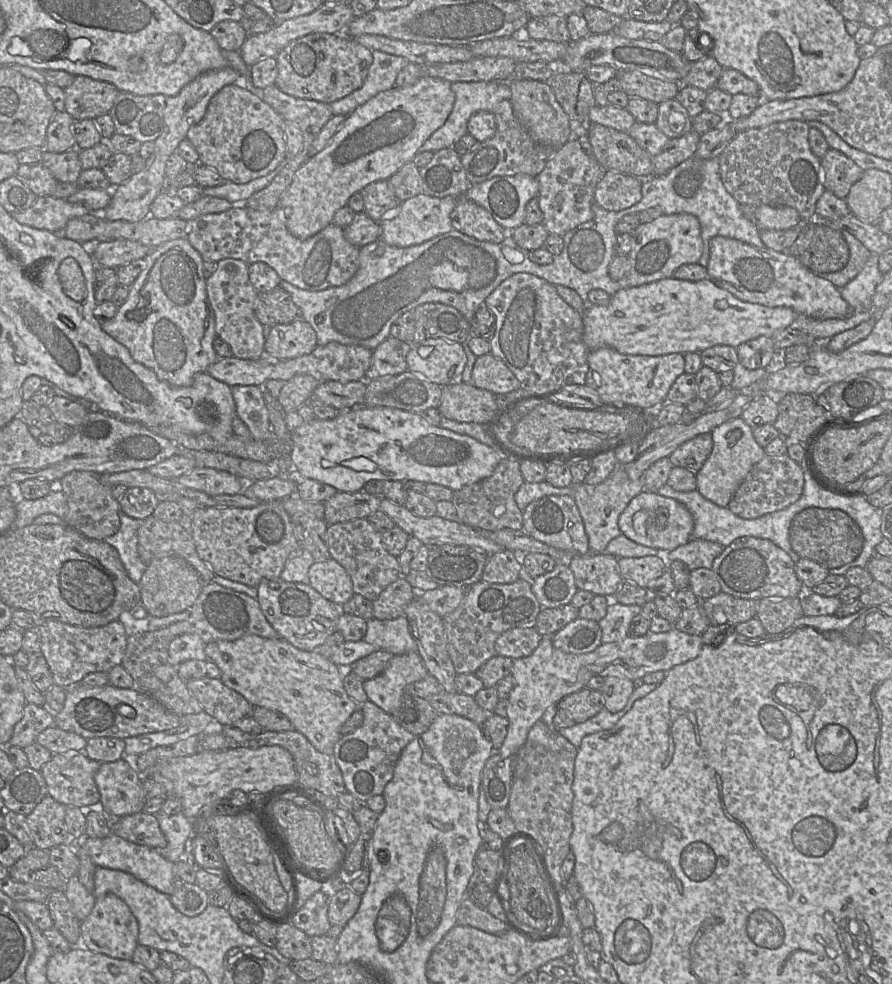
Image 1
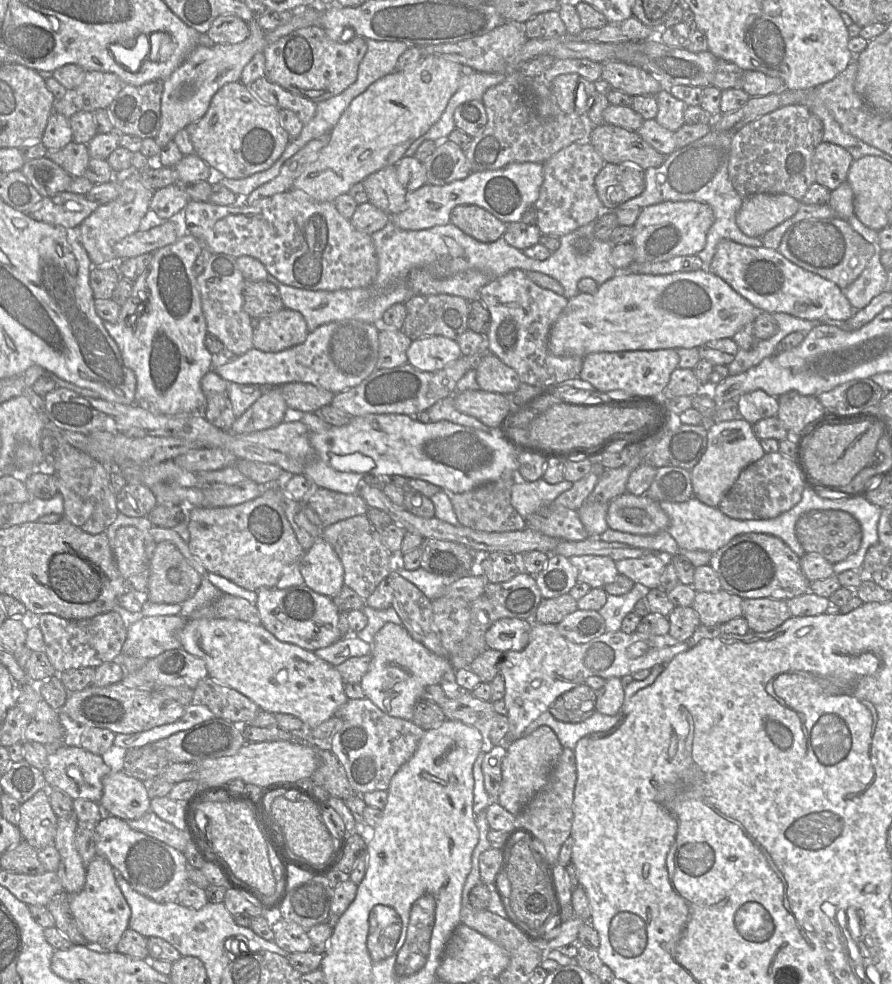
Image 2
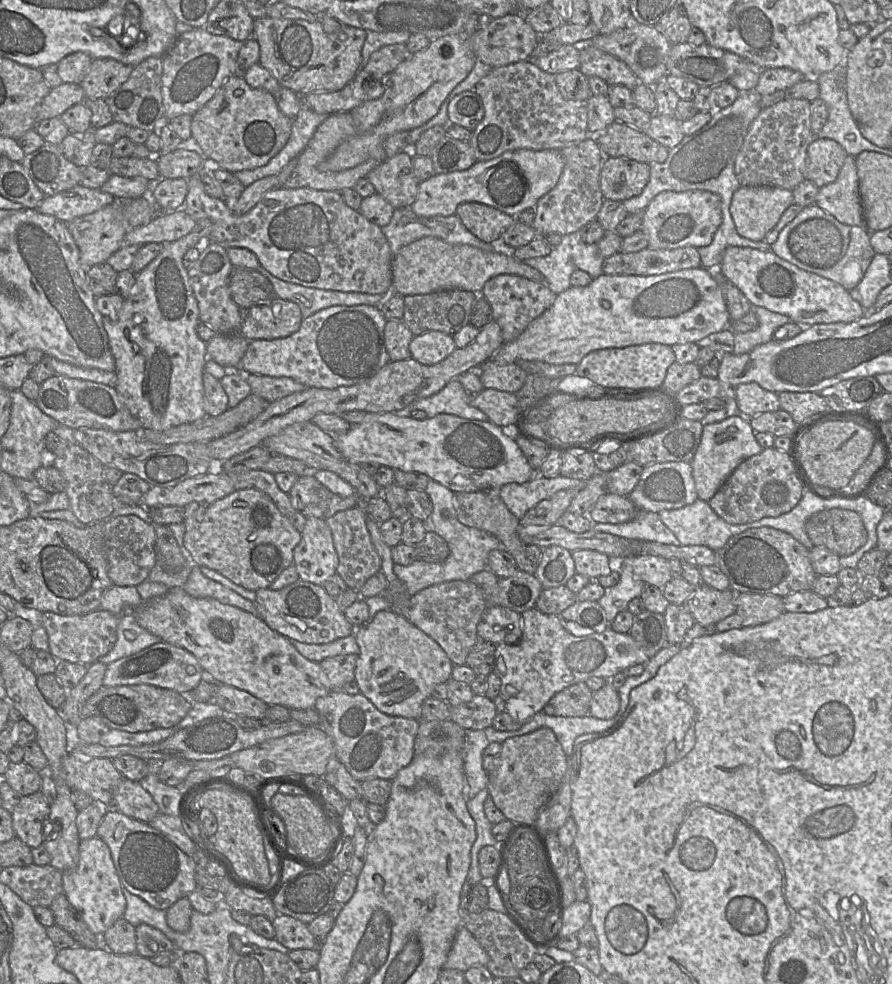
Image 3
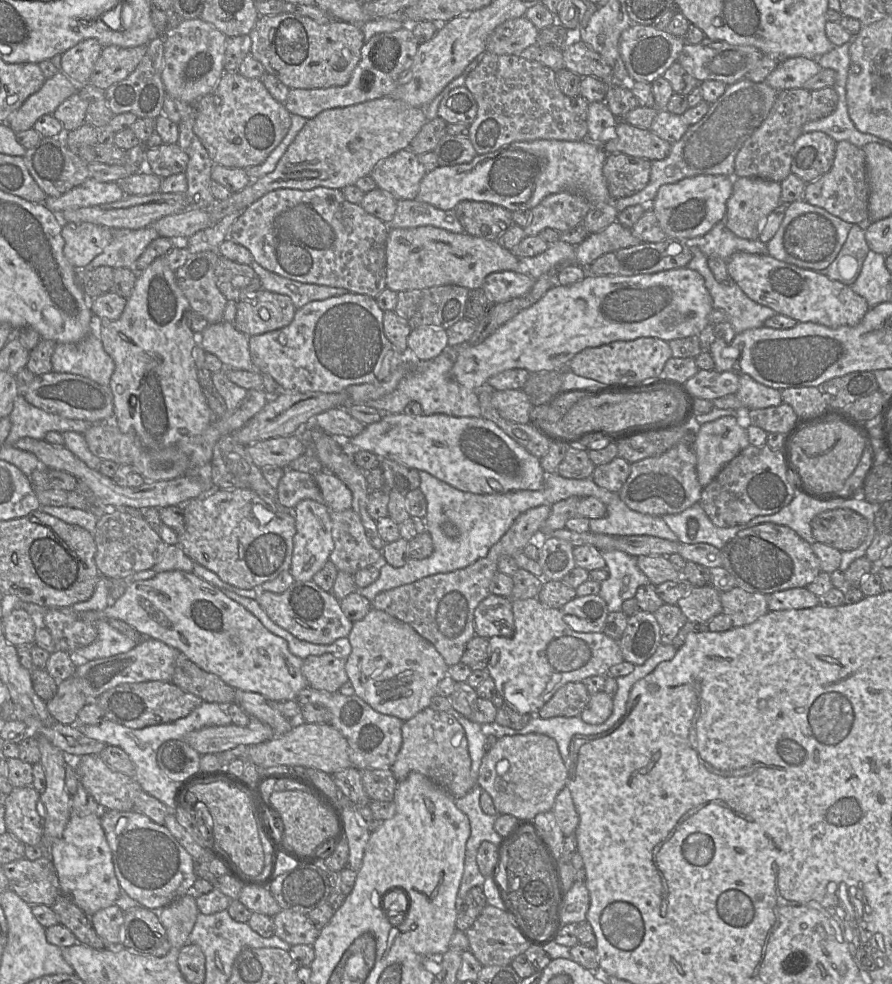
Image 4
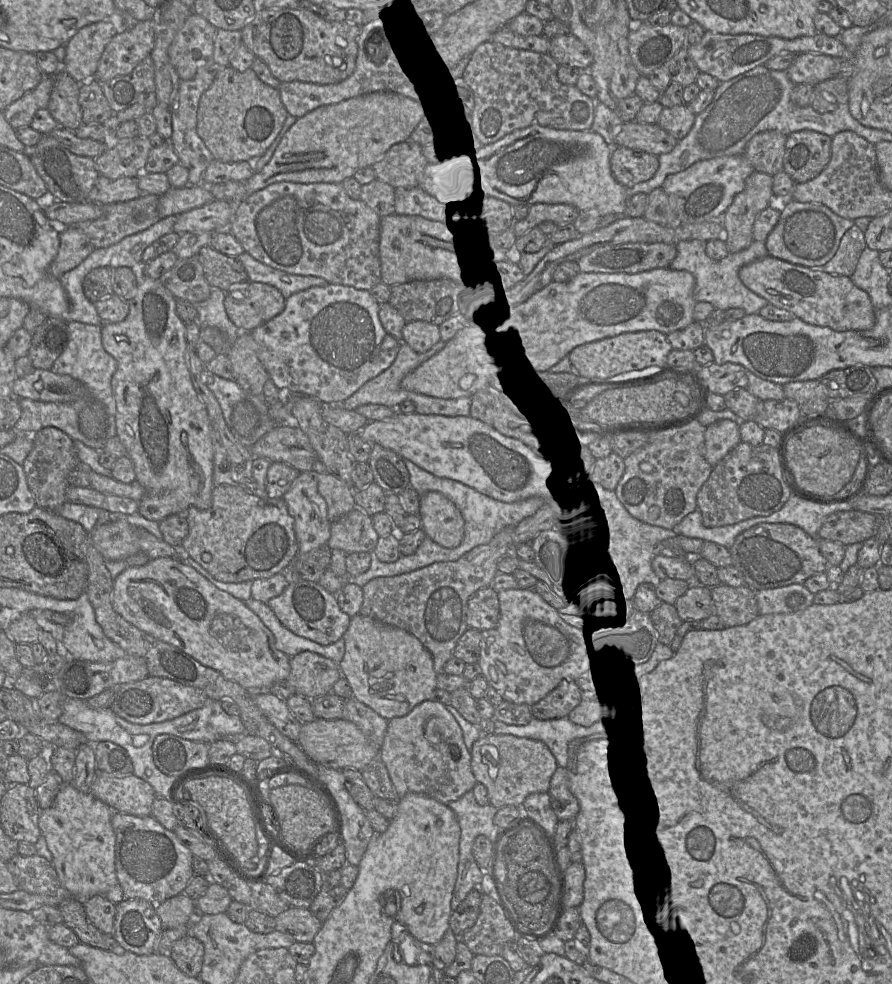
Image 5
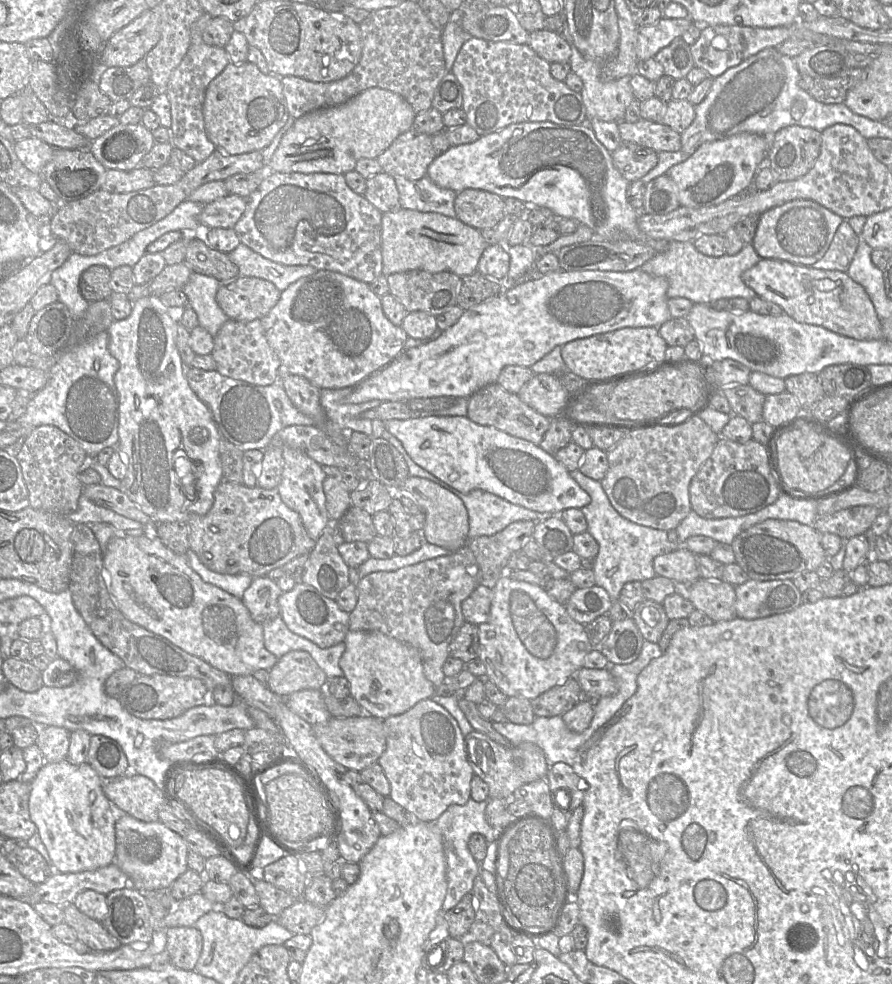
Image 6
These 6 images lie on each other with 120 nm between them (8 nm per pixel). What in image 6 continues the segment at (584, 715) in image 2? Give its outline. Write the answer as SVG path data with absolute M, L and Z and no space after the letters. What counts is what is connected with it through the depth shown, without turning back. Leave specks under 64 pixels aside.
M570 677L530 700L533 712L539 717L562 716L579 703L581 690L578 680Z

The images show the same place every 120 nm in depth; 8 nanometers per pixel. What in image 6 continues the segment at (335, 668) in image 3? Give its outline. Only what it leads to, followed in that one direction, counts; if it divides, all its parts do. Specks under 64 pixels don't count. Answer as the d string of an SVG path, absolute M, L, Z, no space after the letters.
M290 651L269 670L267 687L281 697L305 690L325 690L328 677L306 651Z

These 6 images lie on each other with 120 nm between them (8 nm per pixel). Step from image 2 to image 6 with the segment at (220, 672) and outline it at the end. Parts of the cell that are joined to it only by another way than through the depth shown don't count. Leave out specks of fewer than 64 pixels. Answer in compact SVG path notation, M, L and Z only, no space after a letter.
M156 530L153 532L146 532L139 536L126 535L126 533L118 533L117 536L109 540L106 549L102 556L105 574L107 576L107 589L116 606L116 608L124 615L126 619L135 623L146 630L160 635L179 647L186 653L196 656L205 661L212 667L225 672L229 676L250 676L257 670L270 670L278 661L278 658L269 652L264 645L264 629L262 623L254 621L246 606L238 599L224 590L204 582L201 577L193 571L187 564L187 561L181 556L176 555L168 549L156 536Z

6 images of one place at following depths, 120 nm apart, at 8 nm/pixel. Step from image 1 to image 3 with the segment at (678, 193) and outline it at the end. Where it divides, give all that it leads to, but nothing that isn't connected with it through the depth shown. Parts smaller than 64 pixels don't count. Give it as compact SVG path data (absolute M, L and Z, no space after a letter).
M755 89L742 91L730 106L713 110L711 120L697 132L685 135L677 146L669 150L665 162L649 163L650 178L643 192L622 202L628 213L642 213L650 201L663 191L705 190L719 195L723 221L711 244L697 248L701 266L706 269L714 270L720 266L723 252L728 246L751 247L762 251L771 248L765 240L753 241L741 236L736 230L730 212L733 194L741 186L735 174L735 161L751 123L762 111L761 99L762 95Z

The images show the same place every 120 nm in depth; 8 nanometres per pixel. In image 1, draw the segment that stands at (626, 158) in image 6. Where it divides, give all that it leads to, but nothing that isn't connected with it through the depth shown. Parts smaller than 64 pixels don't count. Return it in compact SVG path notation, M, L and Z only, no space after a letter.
M606 170L596 186L594 203L608 211L629 208L642 199L642 179L616 170Z

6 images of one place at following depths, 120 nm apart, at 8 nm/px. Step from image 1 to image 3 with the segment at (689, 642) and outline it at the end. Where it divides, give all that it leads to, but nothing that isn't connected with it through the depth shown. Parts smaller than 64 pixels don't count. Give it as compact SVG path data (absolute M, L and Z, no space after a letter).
M536 607L524 611L522 637L516 644L499 643L495 648L495 673L501 679L500 695L506 703L507 713L522 725L535 714L542 712L548 701L564 688L590 677L609 679L626 668L645 664L649 657L629 633L617 633L607 628L602 633L576 637L568 632L560 622L560 615L544 614Z

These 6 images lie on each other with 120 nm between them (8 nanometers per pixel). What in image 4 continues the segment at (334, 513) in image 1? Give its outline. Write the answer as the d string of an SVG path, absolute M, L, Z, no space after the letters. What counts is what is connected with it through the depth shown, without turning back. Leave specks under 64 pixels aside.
M286 468L276 490L280 503L288 509L294 509L305 499L325 503L314 477L309 473Z

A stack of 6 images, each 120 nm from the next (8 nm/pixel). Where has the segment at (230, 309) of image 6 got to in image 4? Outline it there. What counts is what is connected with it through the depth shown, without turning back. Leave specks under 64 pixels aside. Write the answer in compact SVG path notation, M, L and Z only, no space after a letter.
M263 289L242 296L236 308L234 326L248 337L288 326L296 312L288 296Z

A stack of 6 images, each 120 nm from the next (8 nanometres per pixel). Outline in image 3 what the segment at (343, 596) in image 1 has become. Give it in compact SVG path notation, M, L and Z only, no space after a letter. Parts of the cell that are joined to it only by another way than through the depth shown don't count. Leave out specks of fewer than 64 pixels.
M307 517L293 564L303 581L323 586L337 572L338 555L325 519Z

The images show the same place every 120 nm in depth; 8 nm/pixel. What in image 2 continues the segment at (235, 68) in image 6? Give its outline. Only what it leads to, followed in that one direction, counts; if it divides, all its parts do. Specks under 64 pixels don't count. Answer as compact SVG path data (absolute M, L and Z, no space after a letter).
M241 81L222 86L213 95L205 115L185 129L194 153L218 177L226 179L242 179L269 169L281 157L290 141L280 124L280 110L262 103Z

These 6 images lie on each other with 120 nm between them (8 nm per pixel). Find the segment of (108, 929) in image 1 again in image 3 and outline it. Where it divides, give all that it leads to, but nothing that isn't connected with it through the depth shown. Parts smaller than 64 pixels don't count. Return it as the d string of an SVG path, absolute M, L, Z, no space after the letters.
M97 835L80 840L79 863L76 868L62 872L63 893L82 917L92 933L101 936L123 917L126 899L108 845Z

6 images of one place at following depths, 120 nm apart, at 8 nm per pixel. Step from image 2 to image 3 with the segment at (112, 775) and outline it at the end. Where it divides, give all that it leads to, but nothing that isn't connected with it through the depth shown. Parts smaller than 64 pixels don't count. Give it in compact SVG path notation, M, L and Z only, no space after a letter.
M123 778L114 789L112 808L136 820L149 823L160 812L153 797L140 782Z

